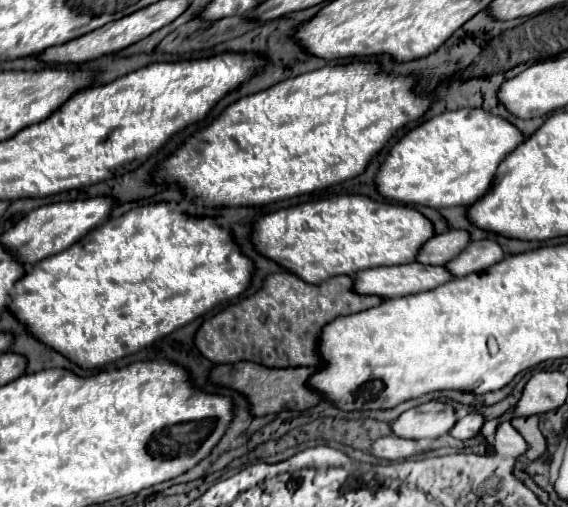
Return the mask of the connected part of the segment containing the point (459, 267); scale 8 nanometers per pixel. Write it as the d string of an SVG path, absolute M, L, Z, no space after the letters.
M480 240L480 242L470 242L458 258L450 260L446 264L446 270L454 278L462 278L474 272L482 272L490 268L492 264L500 262L504 258L504 250L496 240Z

